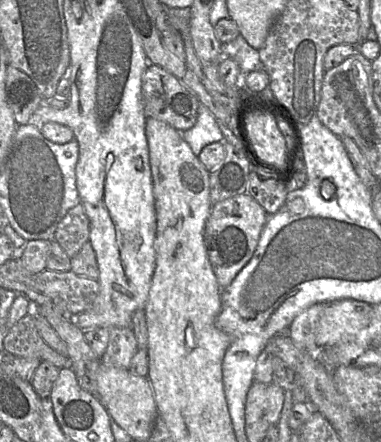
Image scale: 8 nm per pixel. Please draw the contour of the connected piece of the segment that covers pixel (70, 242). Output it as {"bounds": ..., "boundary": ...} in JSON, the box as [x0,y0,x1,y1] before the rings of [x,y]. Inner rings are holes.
{"bounds":[54,203,90,257],"boundary":[[[81,203],[65,214],[54,233],[54,239],[70,257],[74,257],[89,241],[90,223]]]}

